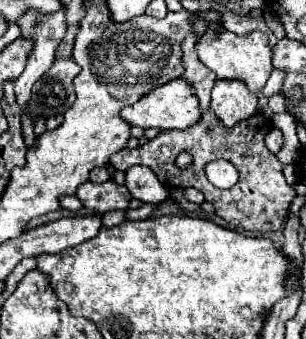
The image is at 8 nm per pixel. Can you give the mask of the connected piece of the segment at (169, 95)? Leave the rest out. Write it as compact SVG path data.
M182 78L172 80L170 84L158 86L154 92L148 92L140 102L122 110L122 118L126 122L130 122L132 126L160 128L160 130L184 130L184 128L196 124L200 120L200 116L202 116L202 110L198 104L198 96L196 96L194 88Z

